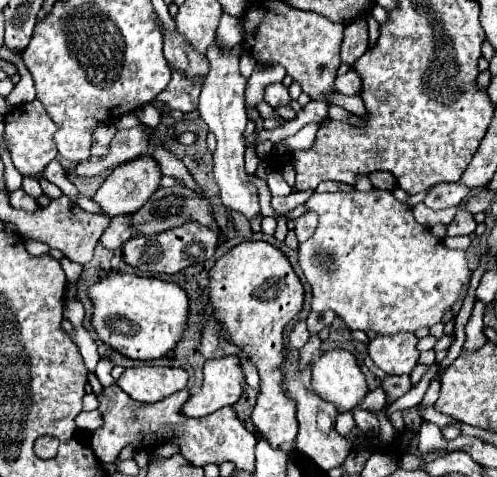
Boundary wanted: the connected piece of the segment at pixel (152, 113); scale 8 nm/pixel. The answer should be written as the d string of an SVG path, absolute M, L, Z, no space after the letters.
M147 104L136 110L135 114L140 119L141 123L151 128L155 128L161 121L160 112L152 104Z

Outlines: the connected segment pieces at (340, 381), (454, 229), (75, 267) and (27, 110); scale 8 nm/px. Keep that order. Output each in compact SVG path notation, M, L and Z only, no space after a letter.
M324 351L310 369L314 391L324 401L334 403L340 413L350 411L368 393L366 379L358 367L356 357L350 351Z
M460 209L454 217L454 221L448 225L446 235L450 237L458 237L458 235L470 235L476 229L476 221L472 217L472 213L468 213L466 209Z
M62 257L62 259L60 259L60 265L62 265L62 269L64 269L68 281L78 281L78 279L80 279L80 271L82 271L82 267L80 267L78 263L70 261L68 257Z
M38 101L16 107L4 117L4 137L8 141L12 163L20 175L36 177L36 179L42 177L46 165L58 155L58 149L54 143L56 131L58 131L58 125L54 125L54 121L46 117L46 111L42 109L42 105L38 105Z

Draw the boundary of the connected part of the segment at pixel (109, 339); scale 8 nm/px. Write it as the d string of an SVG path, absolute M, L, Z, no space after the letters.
M110 271L106 279L88 287L88 297L92 301L90 325L108 347L128 359L152 361L166 355L186 327L188 297L176 283Z

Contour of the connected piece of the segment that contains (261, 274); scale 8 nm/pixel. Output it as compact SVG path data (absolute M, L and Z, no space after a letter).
M244 241L236 247L232 247L228 253L224 253L220 259L216 259L214 267L210 269L210 305L214 307L212 315L218 321L218 325L222 325L222 337L234 345L238 345L246 357L252 361L252 365L258 369L260 375L260 391L256 397L256 407L252 411L252 423L256 425L258 433L262 437L268 439L268 443L274 449L286 449L292 451L294 449L294 437L298 433L298 421L296 421L296 403L294 399L286 397L286 391L282 387L282 331L288 325L290 319L294 319L294 315L302 309L304 303L304 289L300 285L300 279L296 277L290 261L286 259L286 255L266 243L266 241Z

